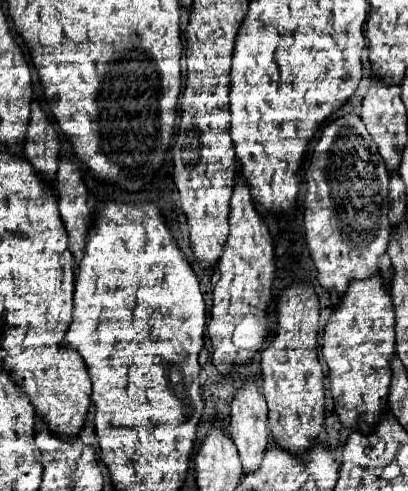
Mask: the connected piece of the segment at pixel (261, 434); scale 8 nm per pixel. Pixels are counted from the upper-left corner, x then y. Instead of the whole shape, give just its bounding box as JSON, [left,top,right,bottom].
[231,379,269,473]

